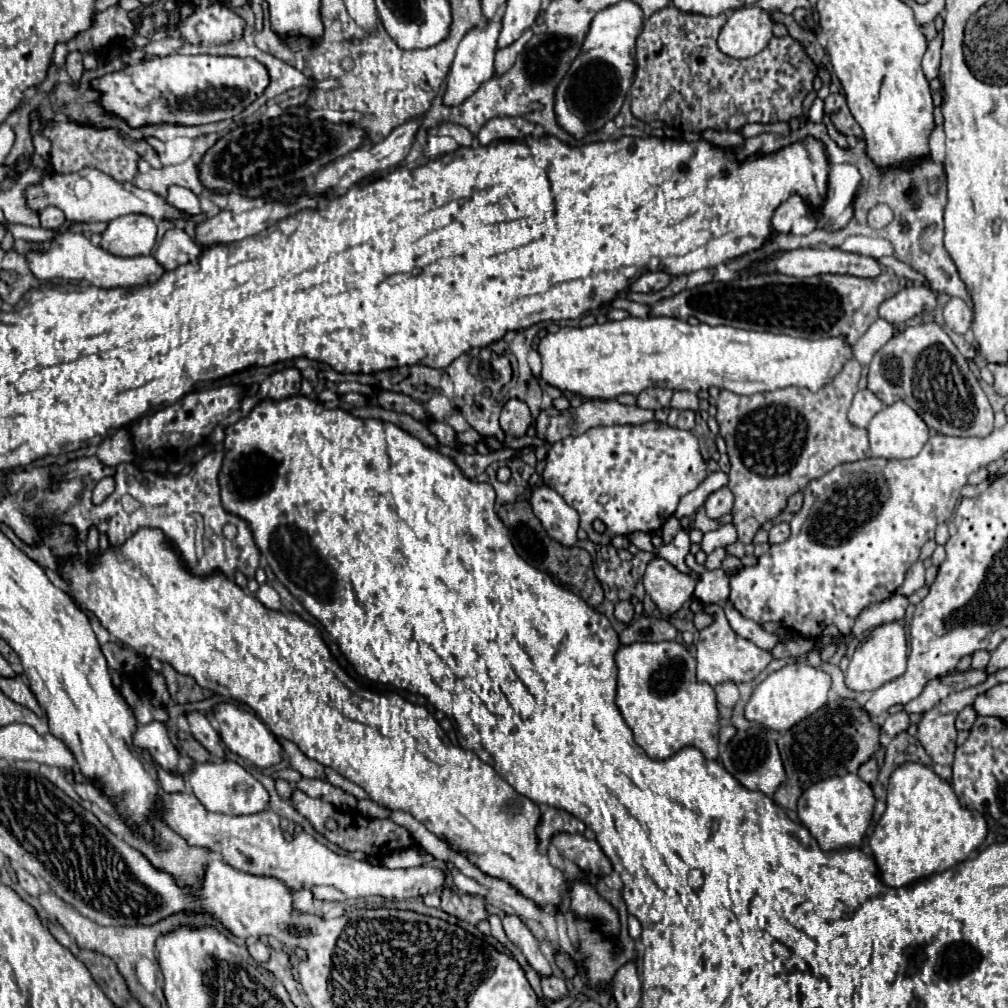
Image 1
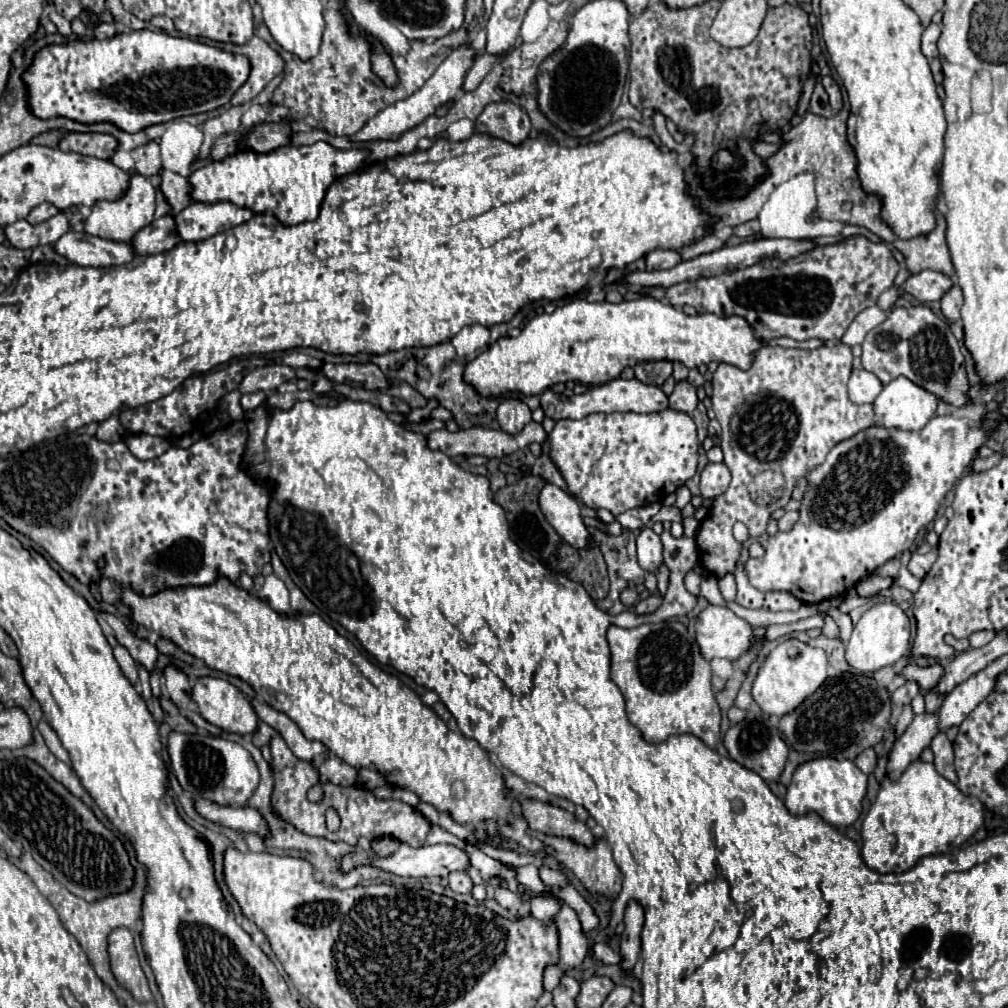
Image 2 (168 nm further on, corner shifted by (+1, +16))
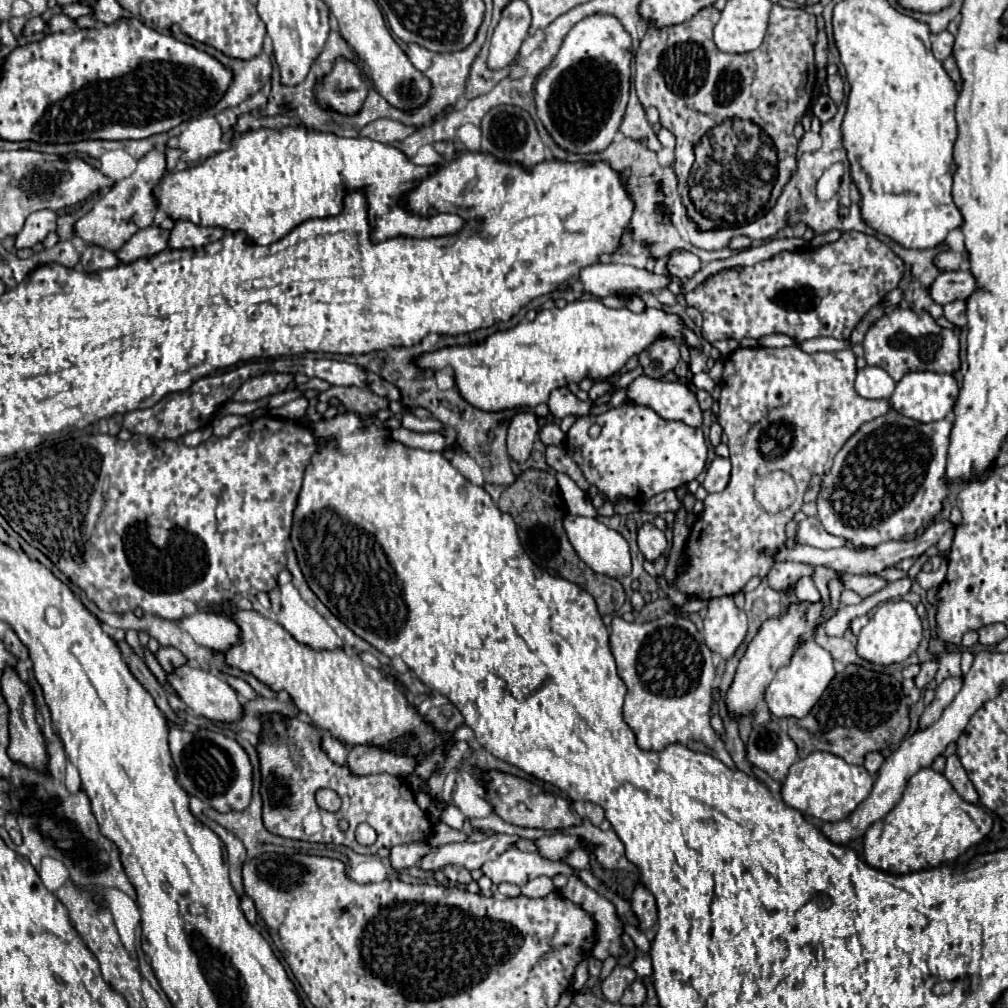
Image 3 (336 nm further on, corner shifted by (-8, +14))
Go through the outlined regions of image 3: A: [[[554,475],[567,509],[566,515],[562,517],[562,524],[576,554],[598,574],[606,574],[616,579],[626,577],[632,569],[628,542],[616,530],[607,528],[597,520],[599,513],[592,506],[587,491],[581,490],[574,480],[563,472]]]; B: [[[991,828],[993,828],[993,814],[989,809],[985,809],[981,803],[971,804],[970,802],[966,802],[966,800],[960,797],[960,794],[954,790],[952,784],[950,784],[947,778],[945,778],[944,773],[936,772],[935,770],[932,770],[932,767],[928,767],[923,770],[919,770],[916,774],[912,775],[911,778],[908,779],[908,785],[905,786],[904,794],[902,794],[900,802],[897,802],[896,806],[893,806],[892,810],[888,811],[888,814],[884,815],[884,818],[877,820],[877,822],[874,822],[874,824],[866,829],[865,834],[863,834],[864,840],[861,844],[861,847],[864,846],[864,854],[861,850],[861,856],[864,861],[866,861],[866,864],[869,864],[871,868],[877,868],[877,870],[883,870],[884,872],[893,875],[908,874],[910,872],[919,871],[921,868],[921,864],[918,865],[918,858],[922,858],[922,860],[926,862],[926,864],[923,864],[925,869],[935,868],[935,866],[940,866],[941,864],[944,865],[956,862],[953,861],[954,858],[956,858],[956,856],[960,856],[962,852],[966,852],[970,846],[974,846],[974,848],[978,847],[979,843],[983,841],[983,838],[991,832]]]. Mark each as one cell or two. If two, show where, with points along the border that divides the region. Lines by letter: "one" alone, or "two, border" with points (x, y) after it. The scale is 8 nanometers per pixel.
A: two, border (567, 513), (590, 516), (596, 519)
B: one

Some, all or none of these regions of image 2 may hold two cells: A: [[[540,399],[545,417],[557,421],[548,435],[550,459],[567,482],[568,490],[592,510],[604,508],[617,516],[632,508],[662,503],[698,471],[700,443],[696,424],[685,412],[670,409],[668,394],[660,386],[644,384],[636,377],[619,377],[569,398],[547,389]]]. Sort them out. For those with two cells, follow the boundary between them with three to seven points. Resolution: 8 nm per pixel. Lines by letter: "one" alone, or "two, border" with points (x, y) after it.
A: two, border (669, 409), (650, 413), (596, 412), (578, 419), (564, 418), (557, 421)

